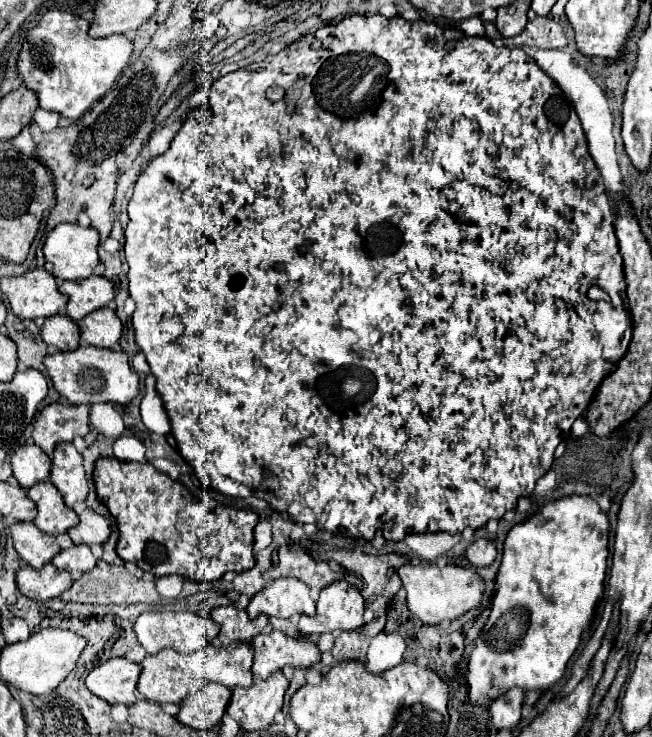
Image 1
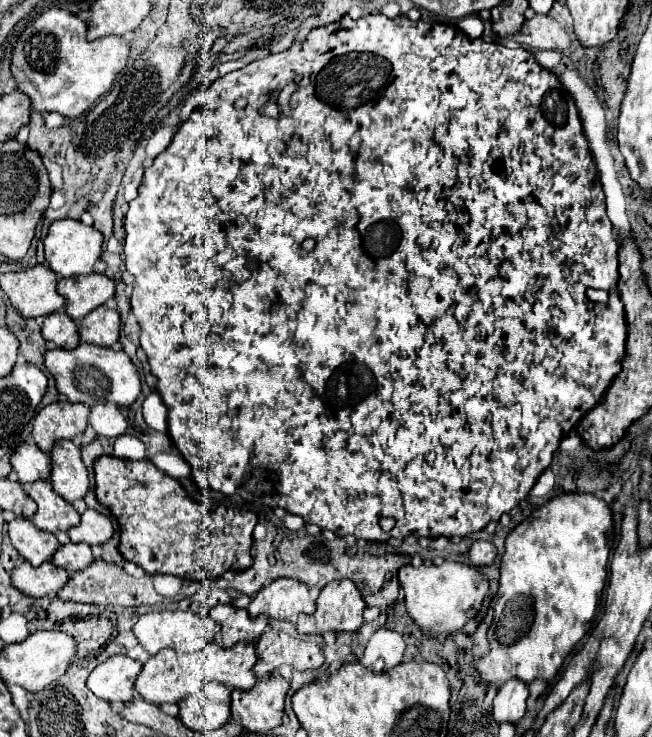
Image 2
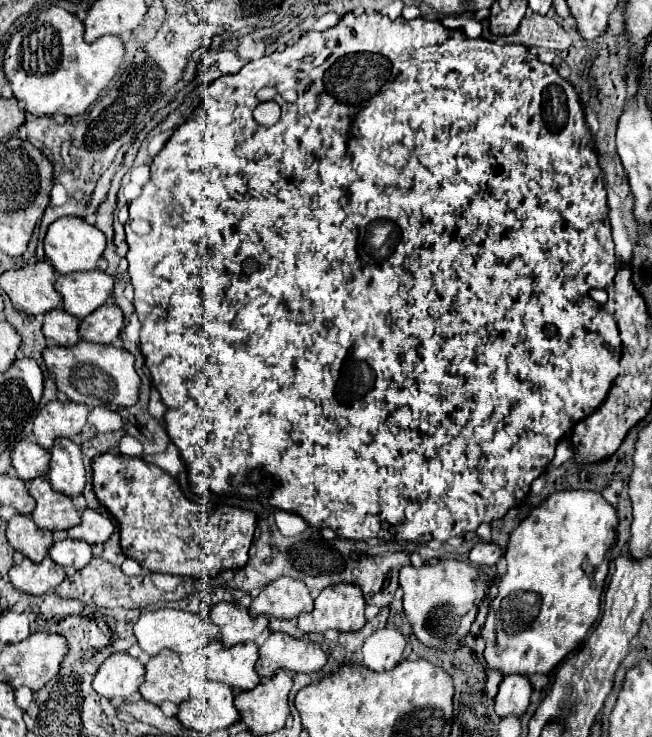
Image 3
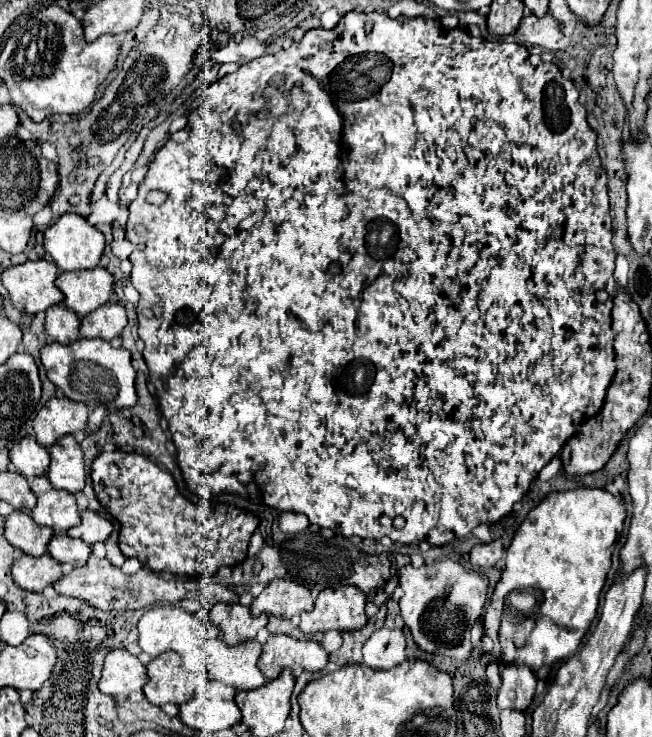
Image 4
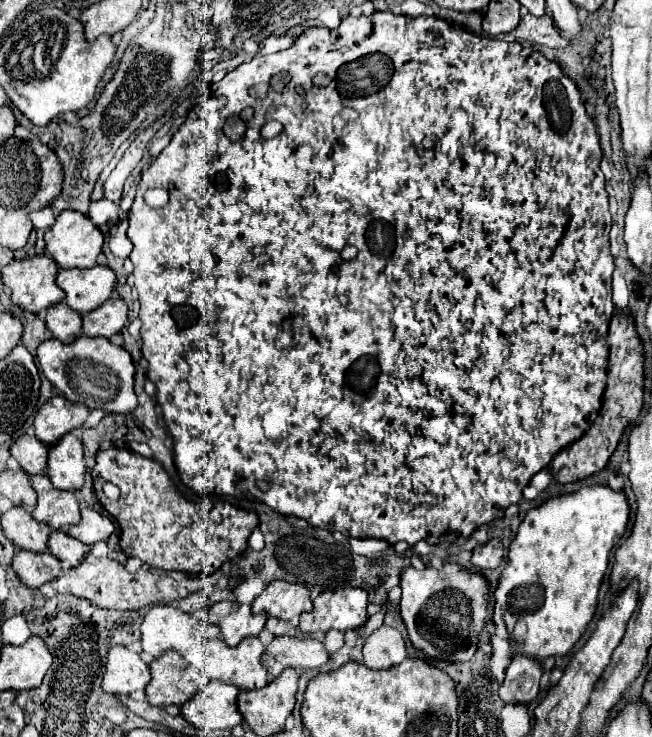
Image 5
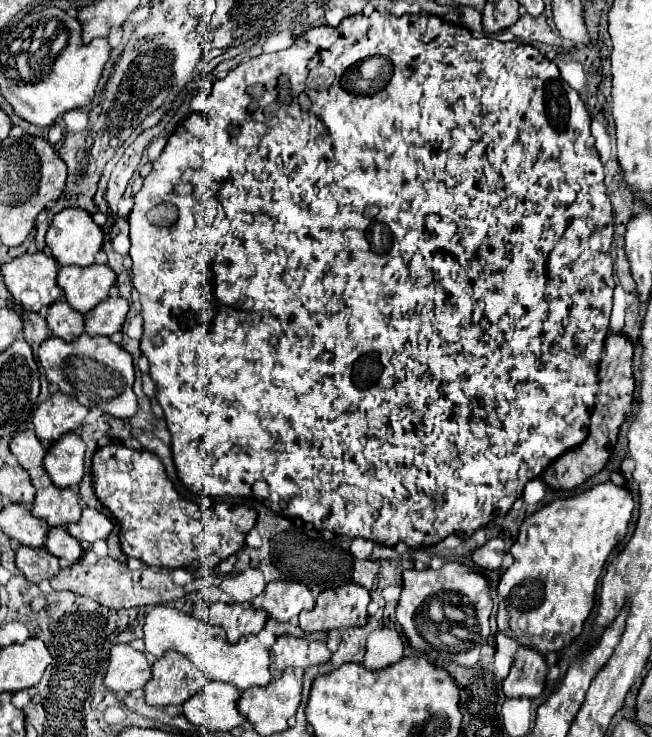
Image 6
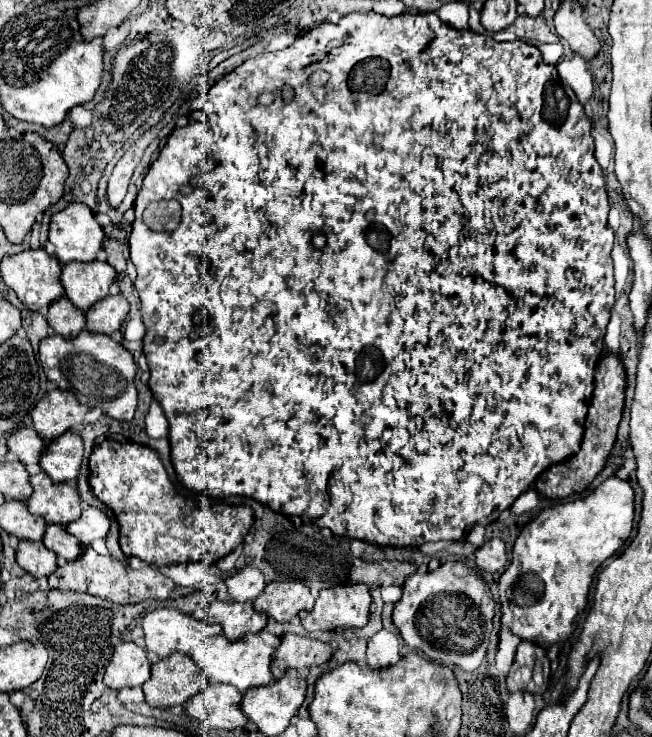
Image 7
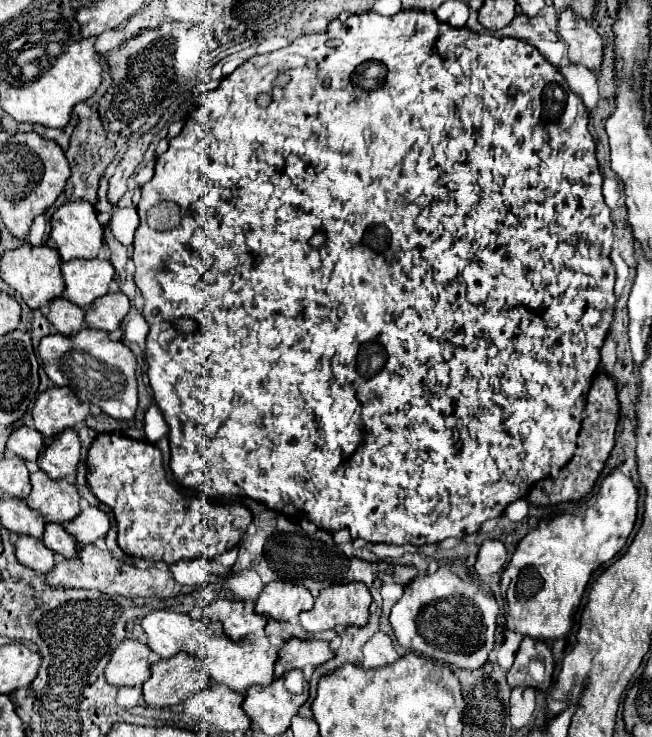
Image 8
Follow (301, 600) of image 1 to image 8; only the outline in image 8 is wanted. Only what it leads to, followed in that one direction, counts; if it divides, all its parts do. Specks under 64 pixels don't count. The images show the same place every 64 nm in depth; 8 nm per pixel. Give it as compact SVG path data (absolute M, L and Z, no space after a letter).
M283 580L272 581L264 586L260 598L256 600L256 612L278 620L288 622L304 610L314 606L312 594L302 584L292 584Z

